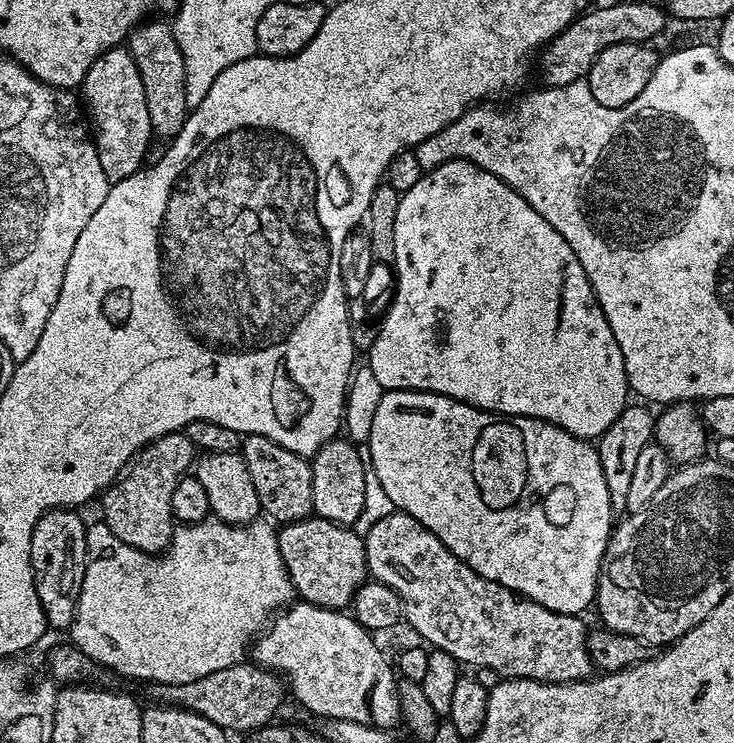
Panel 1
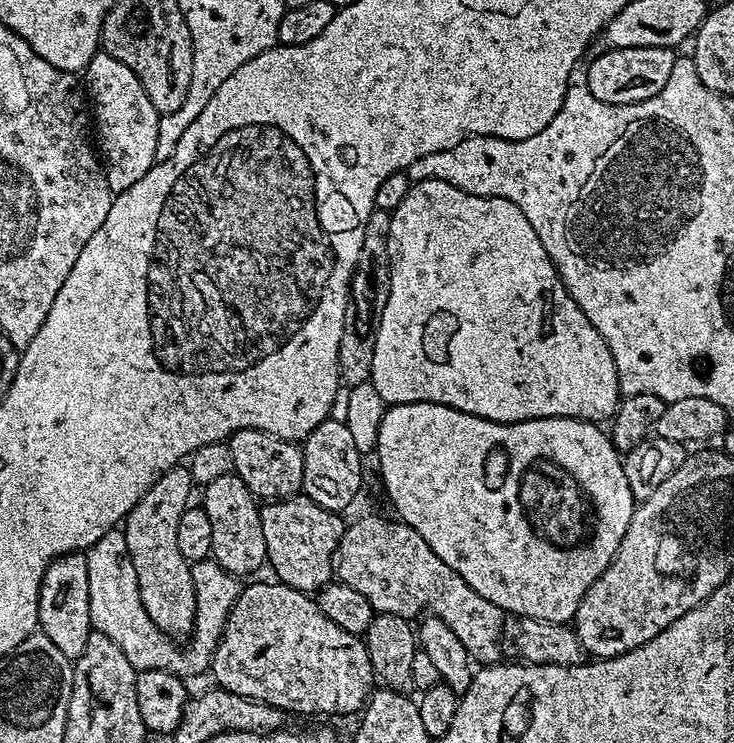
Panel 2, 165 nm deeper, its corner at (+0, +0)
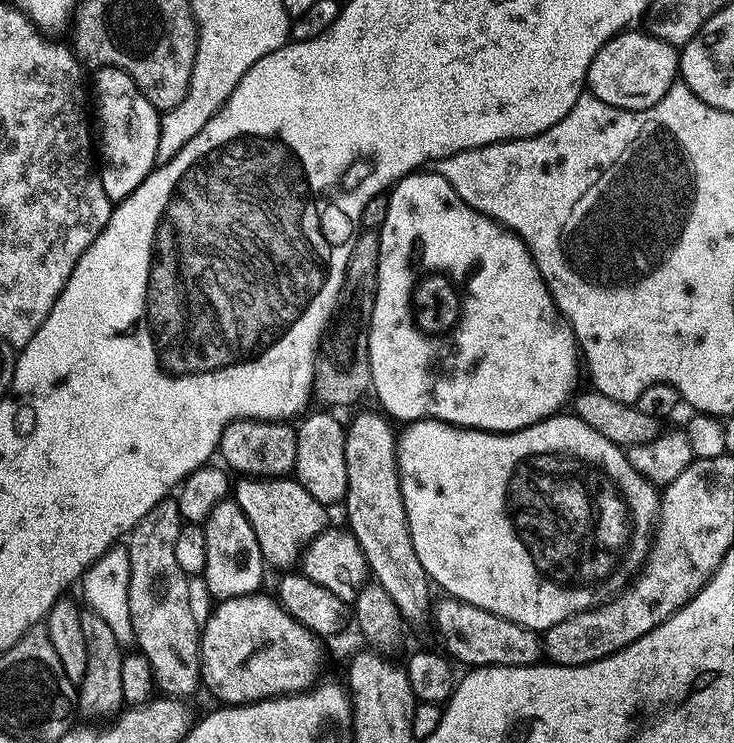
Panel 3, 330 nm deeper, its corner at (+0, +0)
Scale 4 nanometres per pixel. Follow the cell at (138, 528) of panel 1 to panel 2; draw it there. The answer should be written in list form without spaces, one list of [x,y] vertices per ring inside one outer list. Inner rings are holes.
[[[177,466],[169,472],[163,472],[156,479],[154,486],[146,490],[146,494],[132,507],[122,524],[124,547],[128,560],[134,566],[134,574],[138,580],[138,594],[146,614],[158,631],[169,638],[187,637],[196,623],[196,587],[192,581],[192,570],[189,561],[182,558],[178,551],[178,522],[184,509],[189,507],[188,495],[194,491],[192,476],[187,467]]]

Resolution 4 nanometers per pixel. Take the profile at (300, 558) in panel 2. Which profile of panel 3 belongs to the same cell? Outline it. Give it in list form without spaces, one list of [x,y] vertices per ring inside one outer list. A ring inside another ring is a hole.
[[[240,478],[234,484],[234,499],[253,527],[261,554],[269,565],[295,565],[303,548],[329,527],[329,509],[319,504],[295,478]]]

